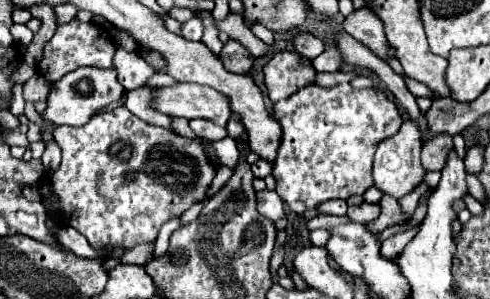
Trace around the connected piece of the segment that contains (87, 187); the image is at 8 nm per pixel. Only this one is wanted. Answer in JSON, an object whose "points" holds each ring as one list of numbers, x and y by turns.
{"points":[[125,106,113,108,109,114,95,114,79,128,59,126,53,134,63,152,63,160,49,180,53,182,55,194,61,198,63,222,79,230,95,250,101,246,133,248,143,242,155,242,165,222,179,218,193,204,207,200,207,192,217,174,201,138,185,138,173,130,149,124,131,114]]}

